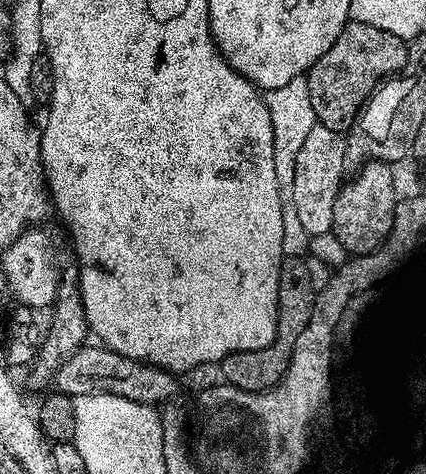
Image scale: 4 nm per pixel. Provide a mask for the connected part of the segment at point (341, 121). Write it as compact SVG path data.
M347 21L336 36L336 44L305 75L315 119L323 126L346 132L380 80L401 71L407 62L408 46L403 38L384 32L384 28L372 28L372 24Z

